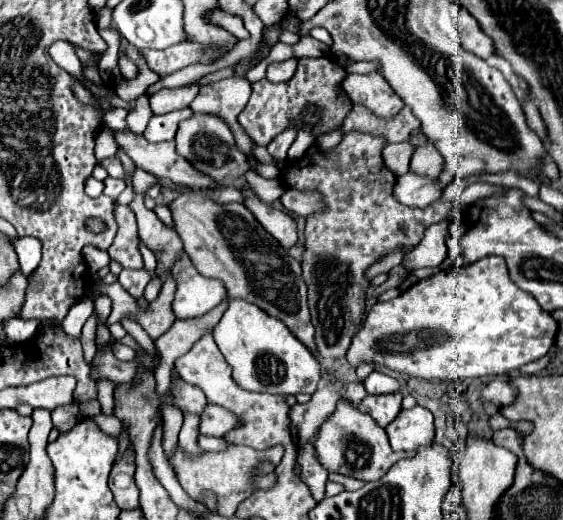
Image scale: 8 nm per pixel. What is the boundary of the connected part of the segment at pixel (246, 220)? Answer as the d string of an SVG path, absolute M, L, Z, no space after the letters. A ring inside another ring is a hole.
M196 192L178 196L168 208L172 212L174 230L182 238L188 258L202 276L220 280L230 298L248 300L270 316L286 322L290 332L310 348L312 354L318 354L300 262L290 258L288 250L260 228L244 204L218 206L208 196Z

